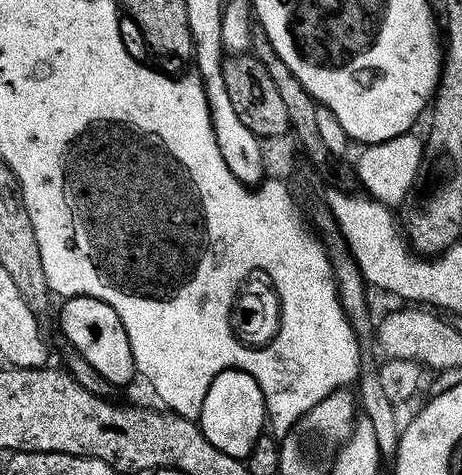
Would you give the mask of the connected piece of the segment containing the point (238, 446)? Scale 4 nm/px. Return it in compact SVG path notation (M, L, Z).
M224 370L211 380L211 388L207 388L207 396L203 400L199 425L203 436L219 448L219 452L227 452L227 456L248 459L251 448L255 448L255 440L267 426L265 397L255 380L242 370Z

